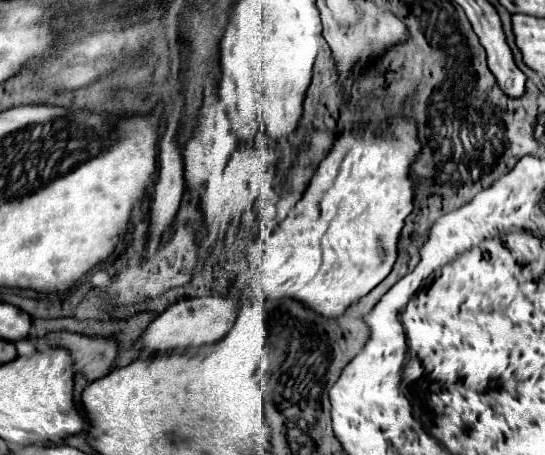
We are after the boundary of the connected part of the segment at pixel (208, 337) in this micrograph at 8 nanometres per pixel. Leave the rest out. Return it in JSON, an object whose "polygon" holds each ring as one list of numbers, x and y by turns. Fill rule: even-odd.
{"polygon":[[205,296,205,298,189,298,181,300,173,306,169,306,163,314,159,314,141,340,137,342,139,348,143,350,173,350,173,348,187,348,187,346,201,346,201,344,211,344,219,342,229,334,229,330,235,326,239,312,237,300,229,296]]}

